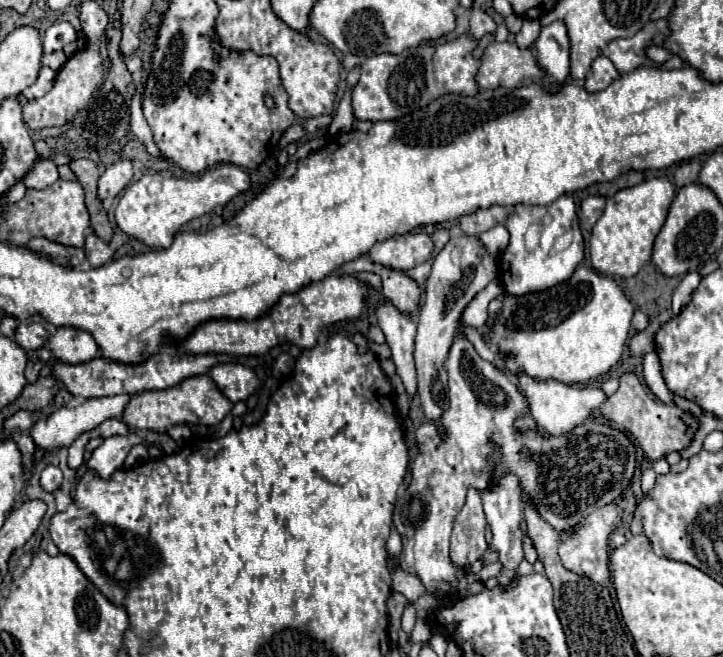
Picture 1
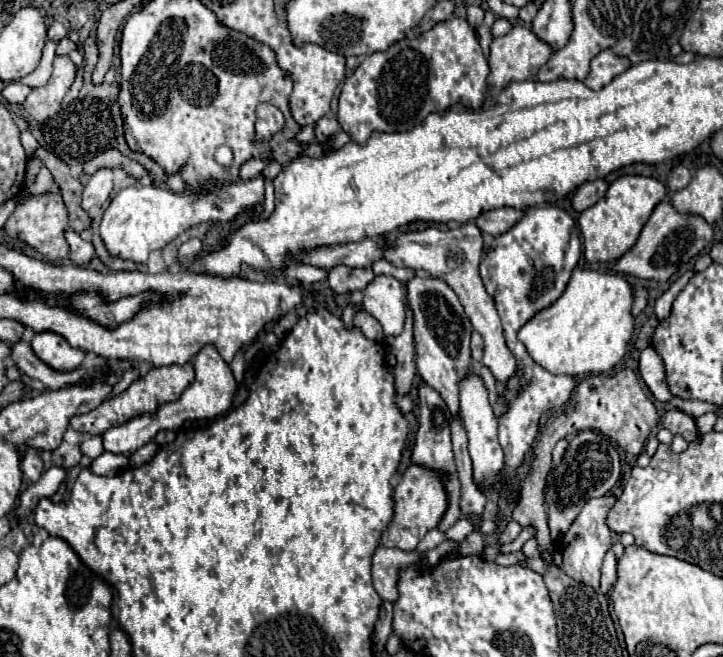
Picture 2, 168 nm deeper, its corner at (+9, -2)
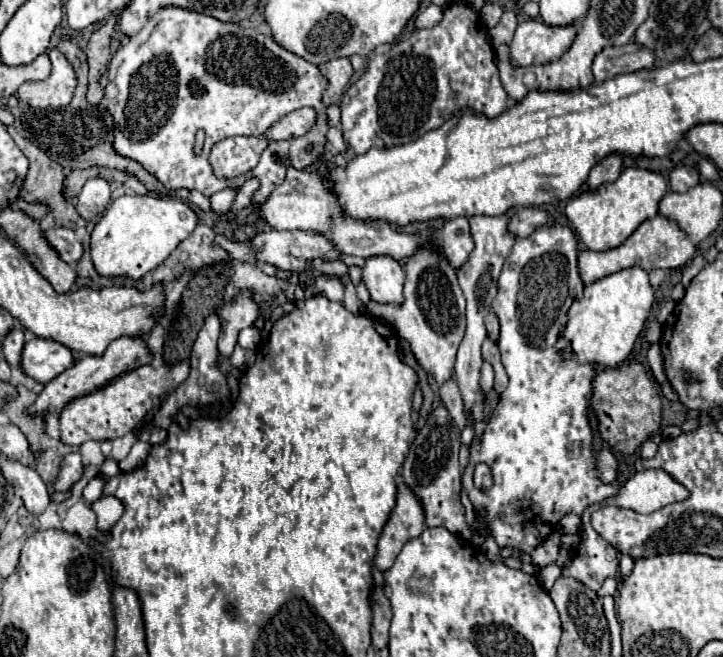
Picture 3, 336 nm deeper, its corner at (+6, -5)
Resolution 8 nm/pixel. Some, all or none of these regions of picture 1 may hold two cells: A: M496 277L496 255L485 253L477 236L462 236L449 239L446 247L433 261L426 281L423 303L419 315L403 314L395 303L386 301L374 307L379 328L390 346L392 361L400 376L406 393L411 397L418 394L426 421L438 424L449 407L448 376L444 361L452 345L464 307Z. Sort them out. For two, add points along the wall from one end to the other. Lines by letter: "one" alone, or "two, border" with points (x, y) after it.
A: two, border (416, 318), (413, 359), (416, 371), (417, 393)

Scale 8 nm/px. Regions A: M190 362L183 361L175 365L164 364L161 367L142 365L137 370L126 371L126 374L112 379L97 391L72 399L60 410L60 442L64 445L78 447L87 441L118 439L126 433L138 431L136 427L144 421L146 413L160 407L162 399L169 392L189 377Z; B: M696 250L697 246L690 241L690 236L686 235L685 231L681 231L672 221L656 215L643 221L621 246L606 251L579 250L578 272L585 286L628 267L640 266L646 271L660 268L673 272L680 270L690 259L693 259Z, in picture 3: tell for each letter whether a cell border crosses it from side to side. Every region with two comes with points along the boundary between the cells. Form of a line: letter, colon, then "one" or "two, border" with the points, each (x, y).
A: one
B: one

